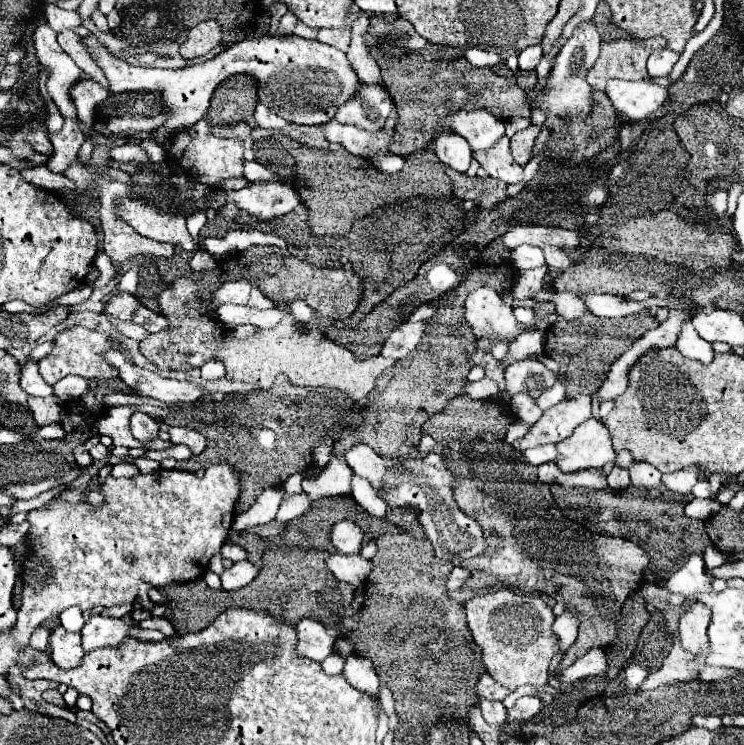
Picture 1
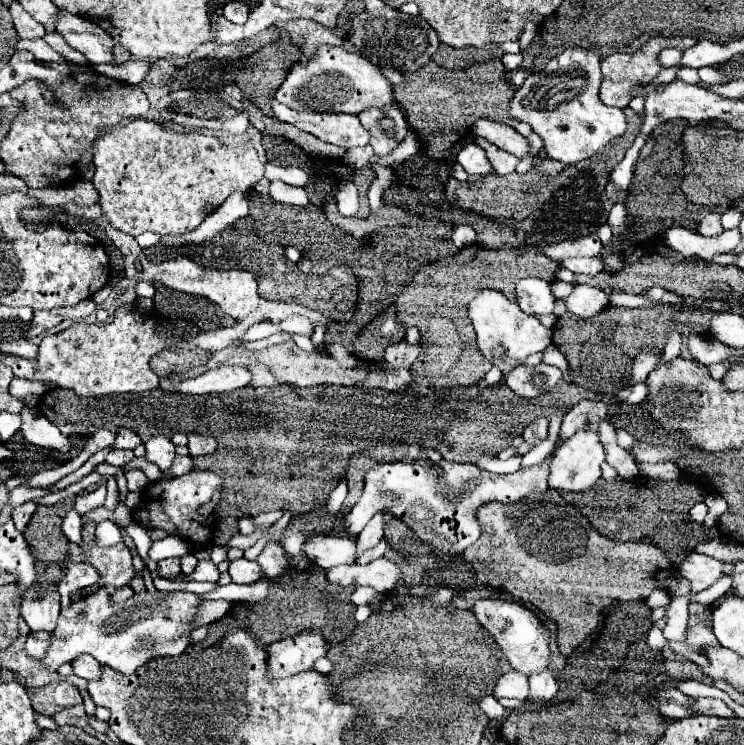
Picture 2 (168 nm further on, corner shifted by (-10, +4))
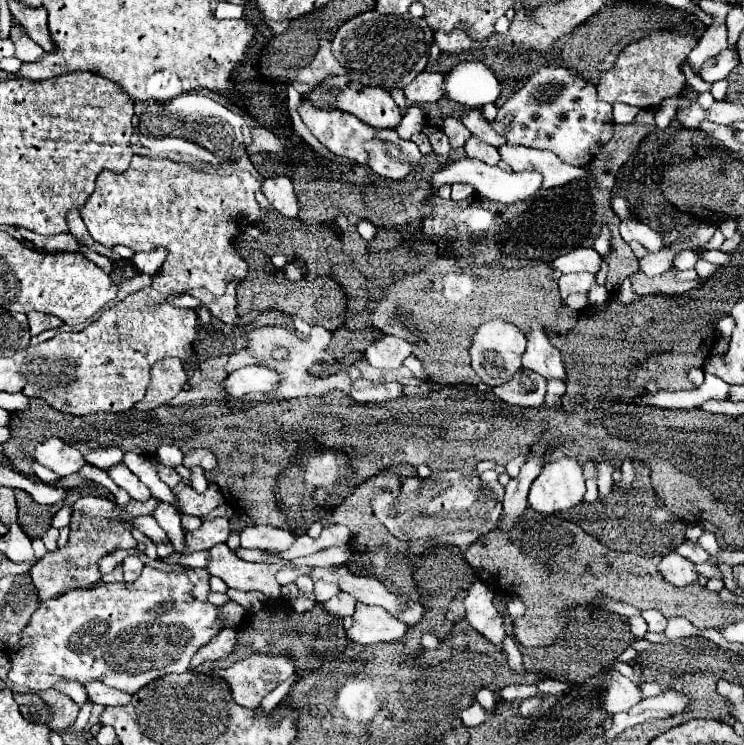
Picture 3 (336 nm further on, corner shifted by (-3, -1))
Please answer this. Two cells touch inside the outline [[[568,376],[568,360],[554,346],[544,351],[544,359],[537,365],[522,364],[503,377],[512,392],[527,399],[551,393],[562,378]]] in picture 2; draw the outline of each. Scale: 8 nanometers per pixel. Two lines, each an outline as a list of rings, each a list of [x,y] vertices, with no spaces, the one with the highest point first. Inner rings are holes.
[[[554,346],[548,347],[546,351],[544,351],[544,363],[549,364],[550,366],[555,366],[561,370],[561,372],[568,376],[568,360],[564,358],[564,356],[559,352],[559,349]]]
[[[540,362],[537,365],[522,364],[511,369],[503,377],[503,383],[512,392],[527,399],[538,398],[541,394],[551,393],[555,385],[565,378],[565,375],[555,366]]]

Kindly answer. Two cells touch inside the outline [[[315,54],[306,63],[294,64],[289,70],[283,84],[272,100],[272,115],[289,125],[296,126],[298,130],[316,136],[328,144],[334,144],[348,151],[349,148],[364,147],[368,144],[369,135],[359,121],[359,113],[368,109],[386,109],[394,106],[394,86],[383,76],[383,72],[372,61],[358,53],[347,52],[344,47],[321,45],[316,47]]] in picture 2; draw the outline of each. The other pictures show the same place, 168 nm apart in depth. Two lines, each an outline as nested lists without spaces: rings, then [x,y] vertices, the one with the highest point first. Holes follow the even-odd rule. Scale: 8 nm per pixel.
[[[321,45],[306,63],[294,64],[289,70],[283,84],[276,92],[277,102],[301,113],[345,113],[359,115],[368,109],[386,109],[394,106],[394,86],[383,76],[383,72],[372,61],[358,53],[347,52],[344,47]]]
[[[275,98],[272,100],[272,115],[298,130],[316,136],[328,144],[334,144],[348,151],[349,148],[364,147],[369,135],[359,121],[358,115],[345,113],[301,113],[296,112]]]

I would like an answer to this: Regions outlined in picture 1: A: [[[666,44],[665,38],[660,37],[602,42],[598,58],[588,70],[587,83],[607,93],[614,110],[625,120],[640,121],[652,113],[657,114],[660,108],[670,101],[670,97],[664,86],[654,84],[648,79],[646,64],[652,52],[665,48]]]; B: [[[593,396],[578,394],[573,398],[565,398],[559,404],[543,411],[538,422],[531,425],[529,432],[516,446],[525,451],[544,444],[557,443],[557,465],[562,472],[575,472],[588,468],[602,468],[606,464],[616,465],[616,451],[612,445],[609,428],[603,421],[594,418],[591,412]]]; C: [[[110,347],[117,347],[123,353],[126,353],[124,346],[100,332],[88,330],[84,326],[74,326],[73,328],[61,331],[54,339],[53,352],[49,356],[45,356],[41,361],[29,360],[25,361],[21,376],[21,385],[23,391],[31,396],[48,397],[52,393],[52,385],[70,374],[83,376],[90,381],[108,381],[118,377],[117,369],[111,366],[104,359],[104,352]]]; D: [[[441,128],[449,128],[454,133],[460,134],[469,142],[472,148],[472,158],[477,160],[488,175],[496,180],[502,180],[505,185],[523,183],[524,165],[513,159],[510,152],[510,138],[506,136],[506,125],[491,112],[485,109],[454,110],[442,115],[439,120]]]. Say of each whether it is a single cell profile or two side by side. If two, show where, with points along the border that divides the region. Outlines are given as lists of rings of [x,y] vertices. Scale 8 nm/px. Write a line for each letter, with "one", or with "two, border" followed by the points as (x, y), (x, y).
A: two, border (647, 79), (613, 77), (605, 84), (604, 90)
B: two, border (591, 417), (583, 421), (569, 435), (557, 443)
C: two, border (39, 361), (38, 373), (46, 384), (51, 385)
D: two, border (505, 135), (503, 134), (489, 147), (472, 151)

